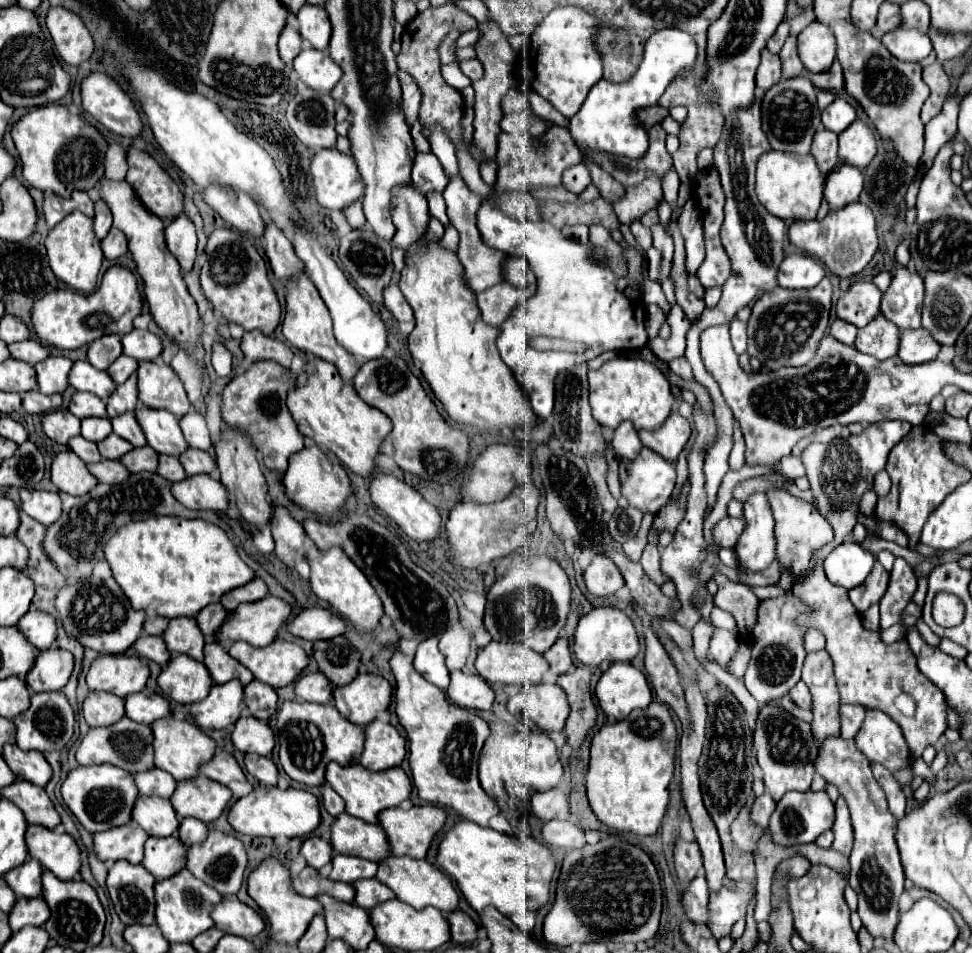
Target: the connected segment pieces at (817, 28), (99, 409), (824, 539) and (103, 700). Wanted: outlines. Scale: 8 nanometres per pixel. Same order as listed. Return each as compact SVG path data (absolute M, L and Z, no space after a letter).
M814 21L798 33L798 53L804 69L822 73L832 65L836 57L836 39L826 25Z
M74 393L72 403L70 403L70 411L78 417L78 419L86 419L86 417L106 417L106 405L102 399L98 399L92 393Z
M768 491L766 497L770 501L770 509L772 509L772 515L774 515L774 521L776 521L778 563L782 567L792 565L794 575L798 579L800 575L804 575L804 571L808 571L814 549L818 549L818 547L822 547L822 545L832 541L832 537L834 537L832 525L818 513L816 507L812 507L810 503L790 495L786 491Z
M90 691L84 701L84 719L90 727L108 727L120 717L124 717L124 699L116 697L114 693L104 691Z

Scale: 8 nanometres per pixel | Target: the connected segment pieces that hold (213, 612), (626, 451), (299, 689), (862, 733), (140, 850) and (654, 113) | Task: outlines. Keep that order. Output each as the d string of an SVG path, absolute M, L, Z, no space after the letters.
M216 603L216 605L206 605L198 615L196 615L196 621L206 637L206 641L214 641L214 635L220 631L220 625L224 625L228 617L228 611Z
M622 421L618 425L618 429L614 431L614 437L612 437L612 447L622 459L638 457L638 453L642 449L642 441L638 439L638 431L634 429L634 425L630 421Z
M308 673L296 681L296 697L310 703L330 703L332 685L324 677L324 673Z
M876 709L866 711L864 723L854 737L854 743L868 757L868 761L882 763L890 771L910 763L910 753L902 737L902 729L898 729L898 725L886 713Z
M134 823L112 827L108 831L94 835L94 849L100 861L118 861L126 859L132 863L142 863L144 859L144 843L148 833L136 827Z
M654 105L652 109L640 109L640 113L636 113L636 117L640 117L640 121L644 121L644 125L648 127L660 123L666 115L668 115L668 109L658 107L658 105Z

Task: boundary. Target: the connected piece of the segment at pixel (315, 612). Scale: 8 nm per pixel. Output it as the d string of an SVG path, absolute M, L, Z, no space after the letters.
M310 607L310 609L304 609L300 615L294 617L294 621L288 625L288 631L294 637L318 641L318 639L332 639L332 637L344 635L346 623L342 617L334 615L328 609Z

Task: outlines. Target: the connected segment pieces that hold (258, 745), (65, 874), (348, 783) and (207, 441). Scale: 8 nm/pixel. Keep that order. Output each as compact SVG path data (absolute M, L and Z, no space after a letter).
M244 713L232 731L232 743L242 753L268 755L274 749L274 733L268 723L258 721L256 717Z
M28 825L26 845L30 857L38 859L46 869L50 869L58 879L74 879L80 871L80 847L68 833L54 833L42 825Z
M330 763L326 769L326 781L330 787L346 801L346 813L352 817L358 817L368 823L378 823L378 813L388 807L398 807L402 801L406 801L412 793L412 783L408 775L402 771L402 767L392 767L380 773L368 771L362 765L348 765L342 767L338 763Z
M190 411L188 415L184 415L180 419L180 429L184 433L184 439L188 441L190 447L208 451L212 447L212 439L210 439L210 431L206 427L206 421L200 413Z

